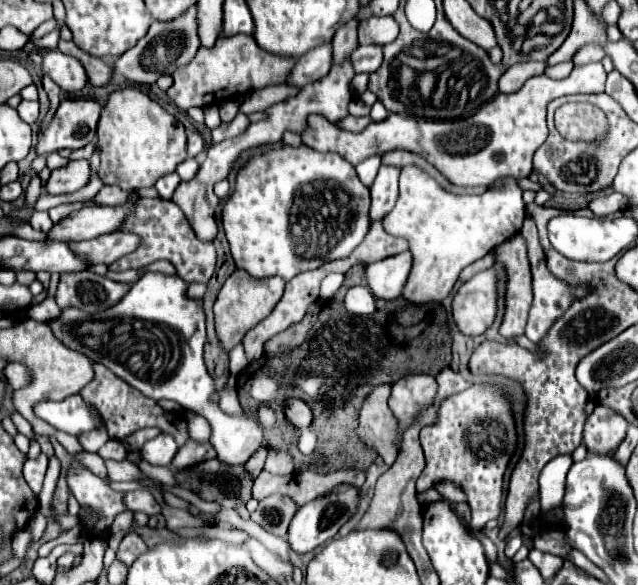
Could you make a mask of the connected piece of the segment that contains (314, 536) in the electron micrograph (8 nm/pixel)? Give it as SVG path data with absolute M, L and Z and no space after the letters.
M341 485L341 487L333 489L331 493L319 497L317 501L311 501L309 505L299 507L289 525L289 547L295 553L305 555L305 553L321 547L325 541L333 539L333 535L339 531L339 527L345 525L349 521L349 517L357 511L357 501L359 501L357 489L351 485Z

